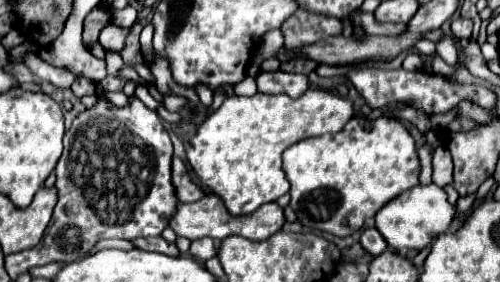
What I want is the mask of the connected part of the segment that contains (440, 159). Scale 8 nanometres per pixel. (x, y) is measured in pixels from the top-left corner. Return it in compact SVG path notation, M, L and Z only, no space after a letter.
M440 145L434 155L432 155L432 165L434 165L434 175L432 181L440 187L452 183L452 155L446 145Z

